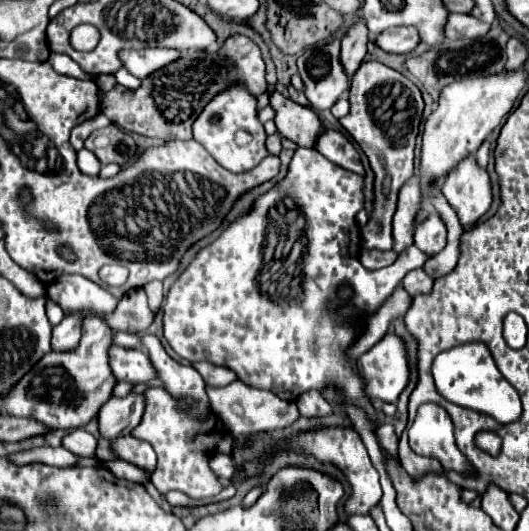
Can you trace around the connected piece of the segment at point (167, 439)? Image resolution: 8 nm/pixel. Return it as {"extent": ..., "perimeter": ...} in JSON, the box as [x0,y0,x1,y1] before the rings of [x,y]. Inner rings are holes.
{"extent":[131,387,225,499],"perimeter":[[[151,387],[145,391],[145,413],[141,423],[131,431],[131,435],[149,441],[157,453],[153,485],[159,493],[177,489],[193,499],[203,499],[213,497],[221,491],[221,483],[217,475],[209,469],[207,461],[219,439],[225,435],[225,427],[221,421],[217,421],[217,427],[211,425],[211,421],[211,417],[205,421],[195,421],[185,413],[179,413],[177,401],[165,389]]]}

